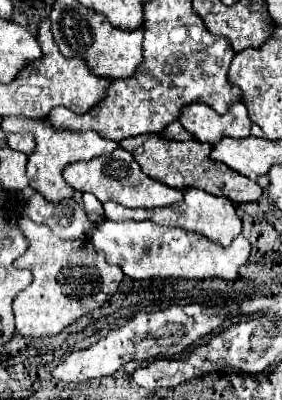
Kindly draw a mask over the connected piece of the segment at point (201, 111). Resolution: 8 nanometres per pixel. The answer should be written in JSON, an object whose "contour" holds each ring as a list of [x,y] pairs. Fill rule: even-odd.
{"contour":[[[244,103],[232,105],[230,113],[218,115],[208,105],[188,105],[182,109],[182,117],[178,119],[182,127],[194,135],[196,141],[218,143],[222,137],[246,139],[250,137],[252,121],[248,117],[248,109]]]}

